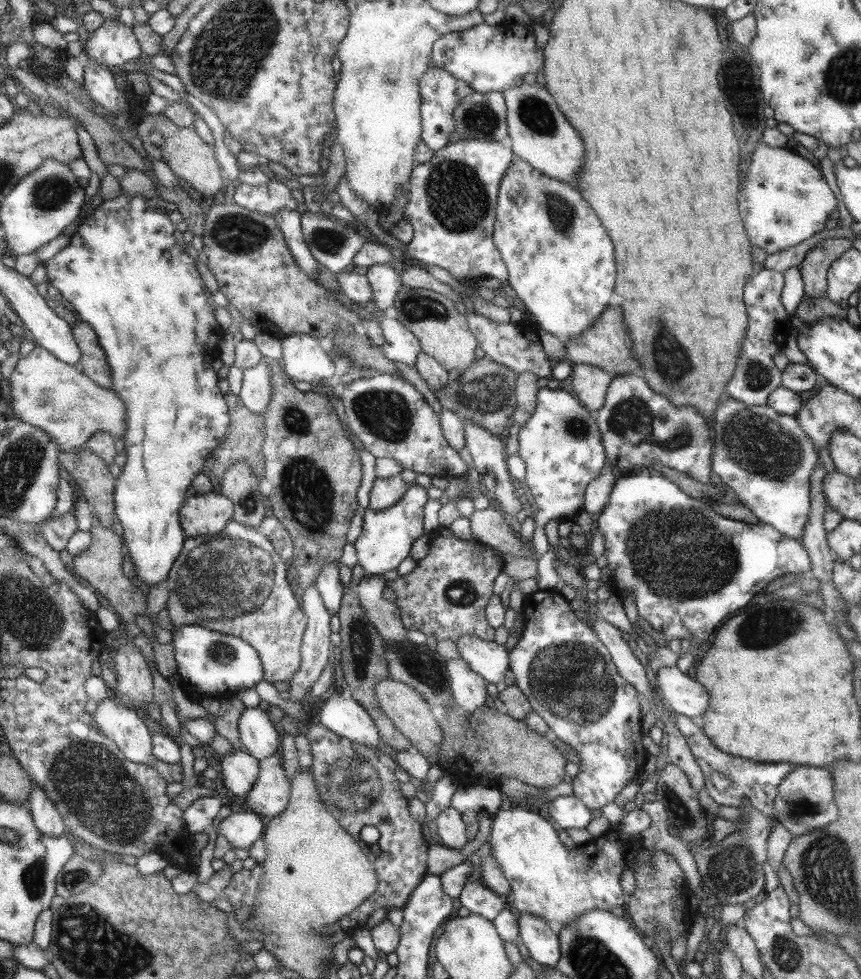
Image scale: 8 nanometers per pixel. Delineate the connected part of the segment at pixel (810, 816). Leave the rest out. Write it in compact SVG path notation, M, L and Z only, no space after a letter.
M796 766L780 782L778 794L774 797L774 815L792 836L809 833L815 828L825 827L838 819L838 805L835 803L836 782L832 772L820 767Z

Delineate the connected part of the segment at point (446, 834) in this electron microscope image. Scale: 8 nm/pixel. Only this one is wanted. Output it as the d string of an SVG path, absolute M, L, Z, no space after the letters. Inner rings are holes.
M446 807L436 818L437 835L445 847L460 850L467 842L466 823L456 809Z

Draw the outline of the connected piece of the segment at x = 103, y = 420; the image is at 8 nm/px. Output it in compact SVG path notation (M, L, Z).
M37 346L16 366L11 381L15 414L26 423L50 433L64 451L84 447L98 432L112 432L117 439L128 430L128 403L112 389L100 386L78 365L60 360L47 348Z

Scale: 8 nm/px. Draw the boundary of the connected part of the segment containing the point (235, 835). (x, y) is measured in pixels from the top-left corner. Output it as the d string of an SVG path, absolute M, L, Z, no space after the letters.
M245 809L232 812L217 825L219 836L225 838L233 848L249 849L264 830L264 822L258 818L258 813Z

